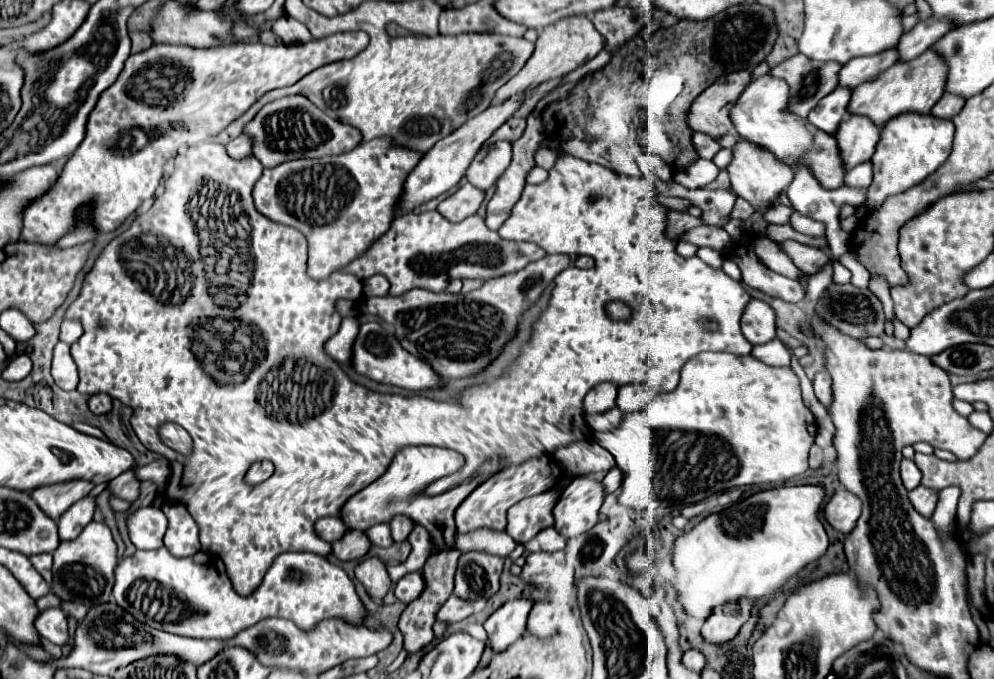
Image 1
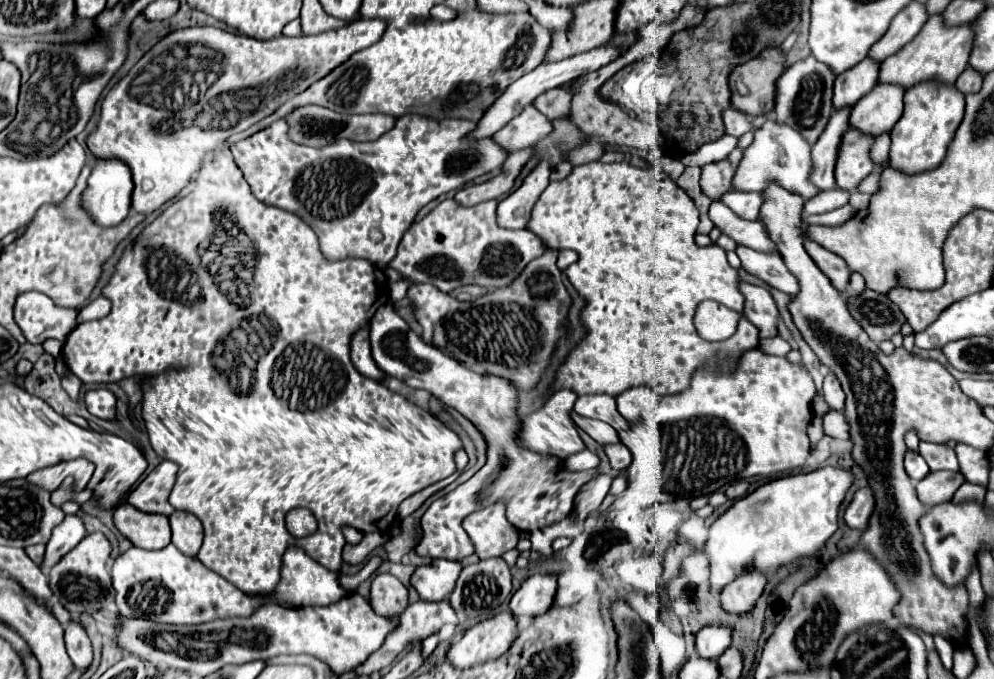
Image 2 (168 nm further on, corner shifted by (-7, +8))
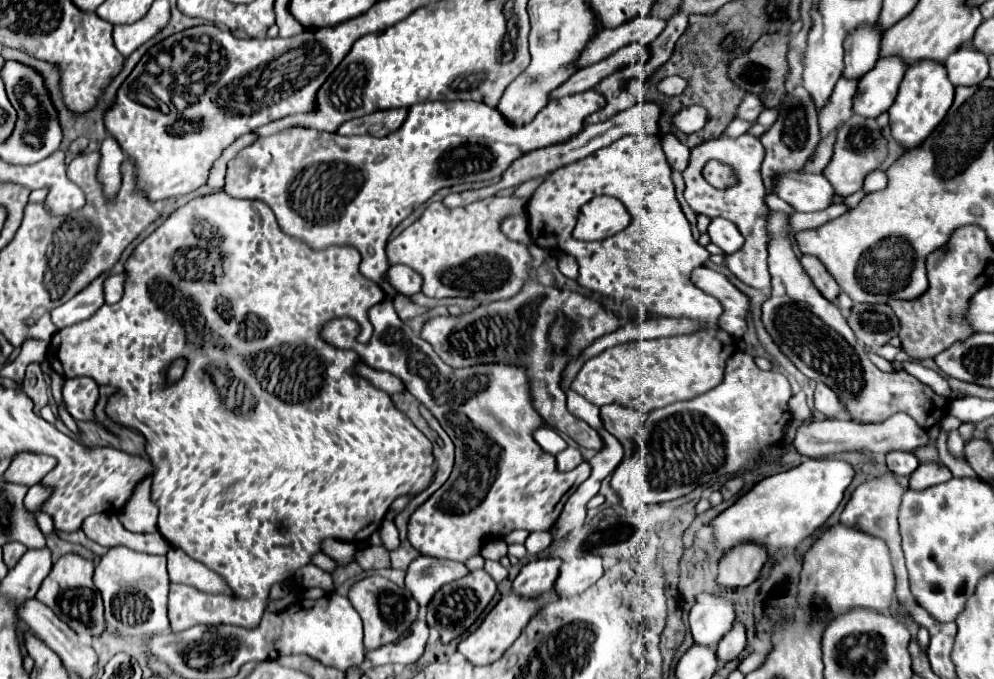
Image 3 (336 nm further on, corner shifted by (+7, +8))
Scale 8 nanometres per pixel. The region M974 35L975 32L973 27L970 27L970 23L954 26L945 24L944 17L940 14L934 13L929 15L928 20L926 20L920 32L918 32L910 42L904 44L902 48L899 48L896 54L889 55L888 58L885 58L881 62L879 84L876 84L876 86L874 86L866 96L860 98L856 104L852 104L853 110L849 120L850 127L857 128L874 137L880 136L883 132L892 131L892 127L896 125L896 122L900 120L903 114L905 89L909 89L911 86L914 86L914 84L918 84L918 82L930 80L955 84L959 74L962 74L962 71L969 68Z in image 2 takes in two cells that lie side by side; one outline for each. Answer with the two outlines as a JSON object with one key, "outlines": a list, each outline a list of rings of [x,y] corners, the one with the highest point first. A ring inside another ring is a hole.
{"outlines":[[[[940,14],[929,15],[920,32],[910,42],[881,62],[879,83],[900,84],[905,89],[930,80],[955,84],[959,74],[969,68],[974,35],[970,23],[954,26],[945,24],[944,17]]],[[[876,84],[866,96],[860,98],[856,104],[852,104],[850,127],[857,128],[874,137],[880,136],[883,132],[892,131],[892,127],[896,125],[903,114],[904,94],[905,88],[901,87],[900,84]]]]}

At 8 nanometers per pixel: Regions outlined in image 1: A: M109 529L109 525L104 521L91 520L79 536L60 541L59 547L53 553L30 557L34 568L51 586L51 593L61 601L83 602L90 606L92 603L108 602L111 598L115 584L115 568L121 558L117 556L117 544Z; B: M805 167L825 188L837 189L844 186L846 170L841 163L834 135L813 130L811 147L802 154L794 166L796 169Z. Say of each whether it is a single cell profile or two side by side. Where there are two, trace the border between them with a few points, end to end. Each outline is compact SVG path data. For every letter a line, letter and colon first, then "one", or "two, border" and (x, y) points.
A: two, border (52, 553), (52, 569), (51, 585)
B: one

